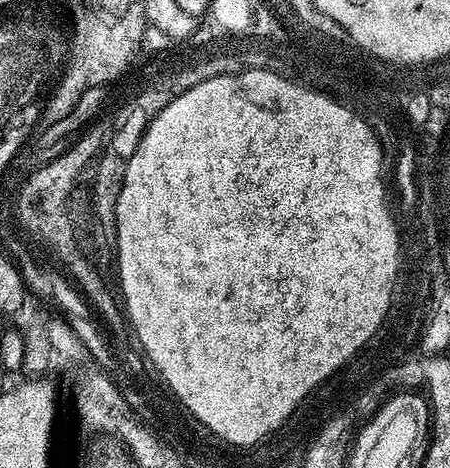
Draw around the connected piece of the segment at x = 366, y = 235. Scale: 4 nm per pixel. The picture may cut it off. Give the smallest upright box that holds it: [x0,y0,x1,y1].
[114,69,393,445]

